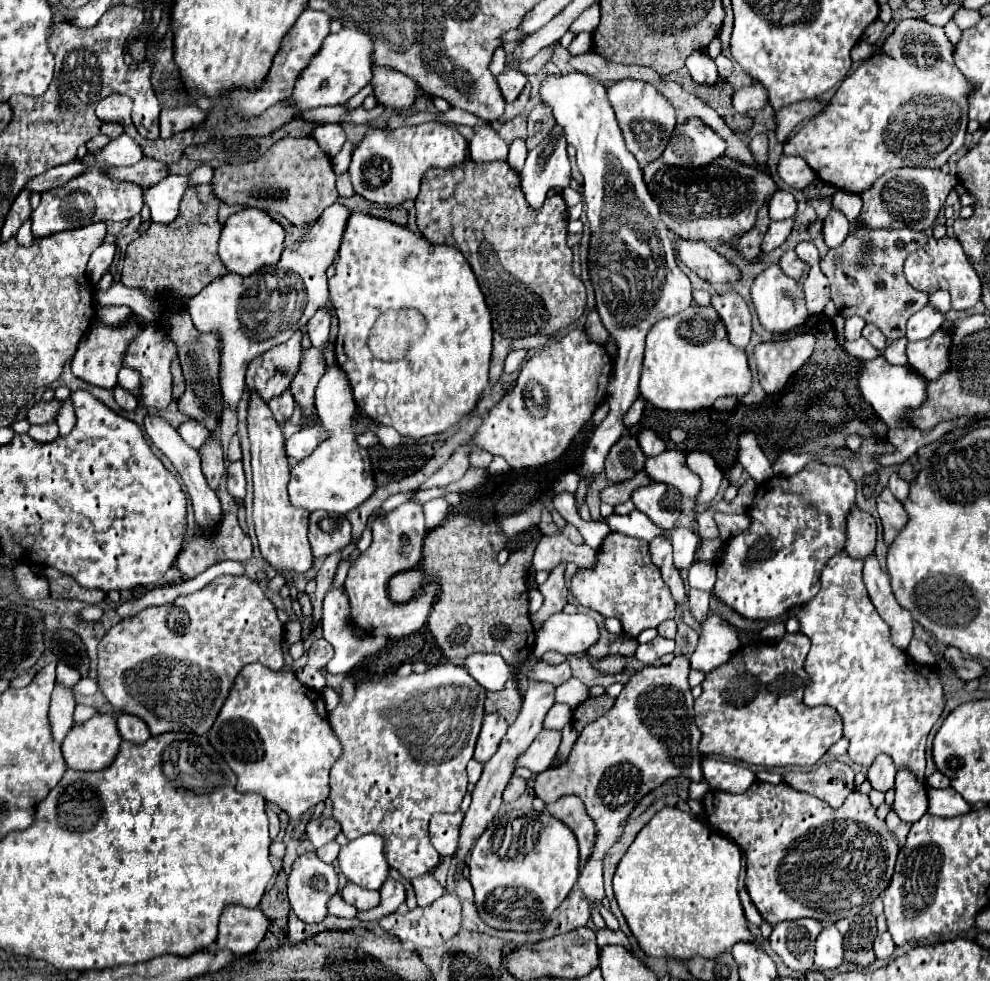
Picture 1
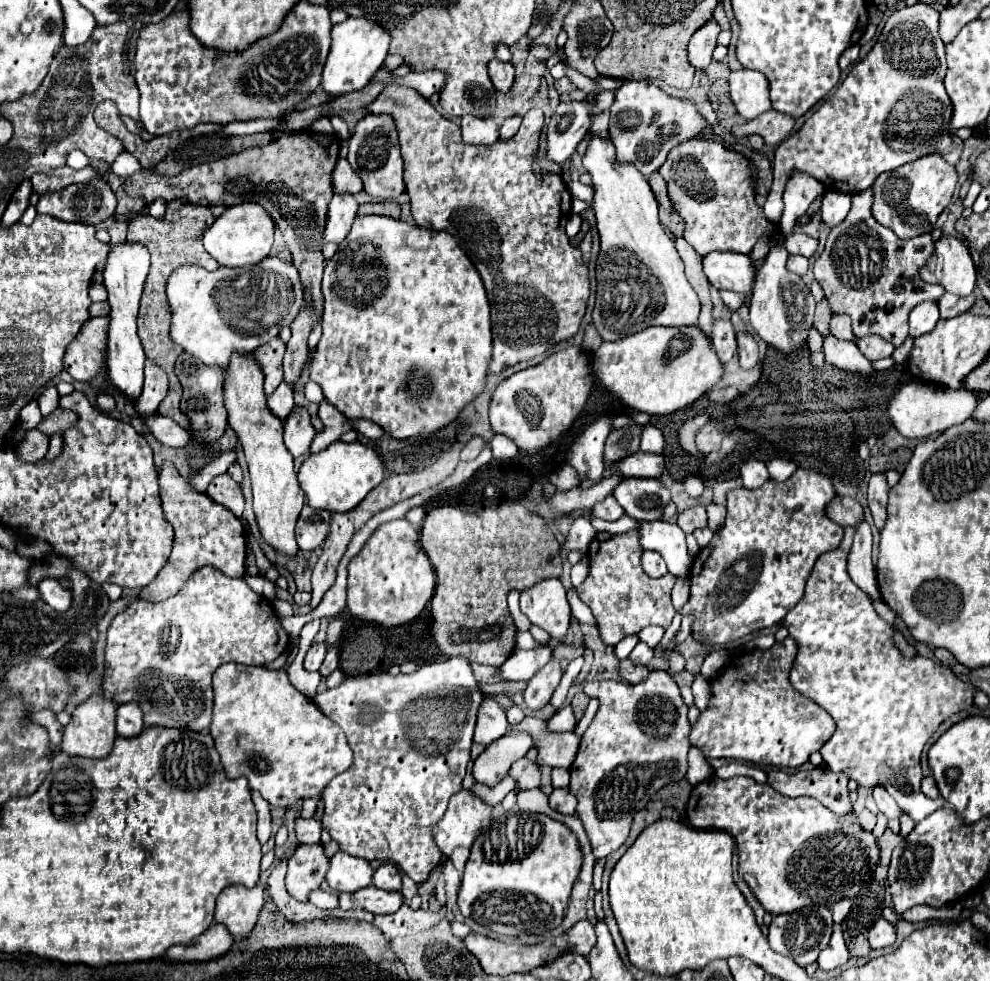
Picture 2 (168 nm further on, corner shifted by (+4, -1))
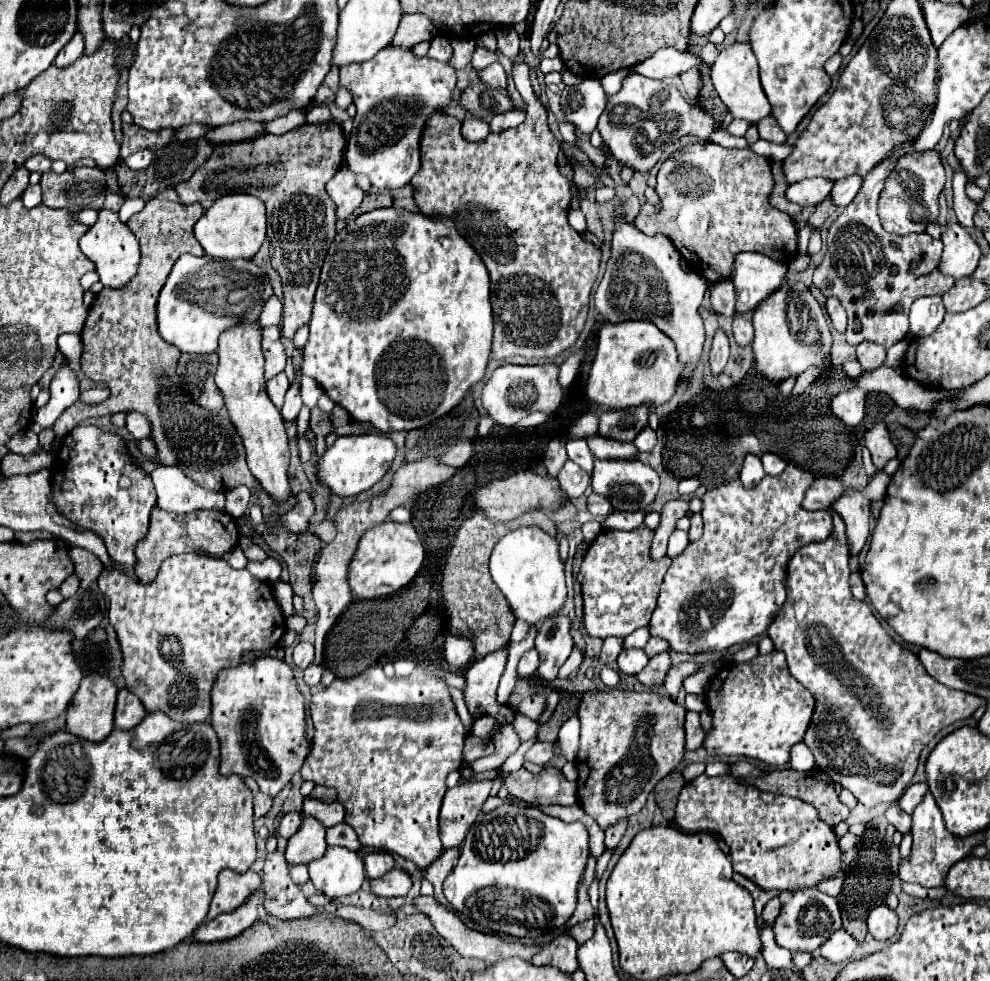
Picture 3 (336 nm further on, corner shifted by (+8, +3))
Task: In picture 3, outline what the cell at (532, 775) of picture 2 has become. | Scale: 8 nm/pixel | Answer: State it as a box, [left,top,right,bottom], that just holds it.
[526,743,554,765]

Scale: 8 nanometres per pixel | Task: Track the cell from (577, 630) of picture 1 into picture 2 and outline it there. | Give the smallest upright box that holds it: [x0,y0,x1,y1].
[520,579,570,641]

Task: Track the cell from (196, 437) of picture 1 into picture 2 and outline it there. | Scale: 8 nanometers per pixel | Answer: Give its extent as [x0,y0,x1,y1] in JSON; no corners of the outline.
[146,415,190,447]

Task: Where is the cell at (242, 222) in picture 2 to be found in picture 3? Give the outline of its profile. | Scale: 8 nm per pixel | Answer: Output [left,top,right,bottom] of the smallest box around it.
[194,193,266,259]

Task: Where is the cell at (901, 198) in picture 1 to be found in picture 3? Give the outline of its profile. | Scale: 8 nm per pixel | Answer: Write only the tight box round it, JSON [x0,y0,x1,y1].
[878,151,946,235]

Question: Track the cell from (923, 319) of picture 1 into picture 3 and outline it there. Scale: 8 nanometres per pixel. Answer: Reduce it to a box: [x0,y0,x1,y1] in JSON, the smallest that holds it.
[910,297,944,335]

